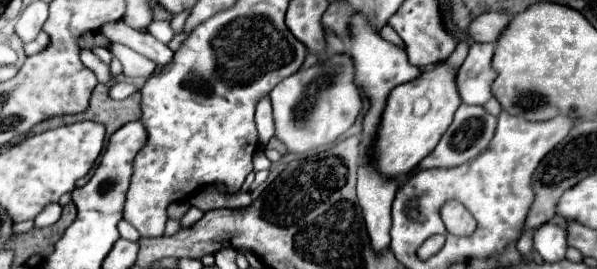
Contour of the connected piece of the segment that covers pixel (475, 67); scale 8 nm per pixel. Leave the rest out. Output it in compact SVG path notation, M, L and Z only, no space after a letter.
M472 43L466 61L458 69L456 87L460 99L468 105L484 105L492 93L490 85L496 73L490 67L494 55L494 43Z

